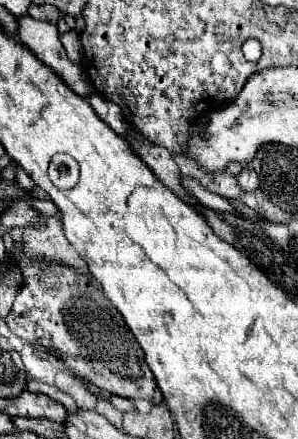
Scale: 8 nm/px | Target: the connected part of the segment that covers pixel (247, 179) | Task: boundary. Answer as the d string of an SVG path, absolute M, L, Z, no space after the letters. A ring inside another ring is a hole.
M243 169L243 173L237 177L237 181L239 181L243 191L255 191L259 185L257 173L253 173L253 169Z

